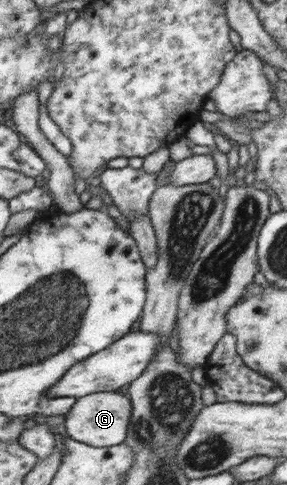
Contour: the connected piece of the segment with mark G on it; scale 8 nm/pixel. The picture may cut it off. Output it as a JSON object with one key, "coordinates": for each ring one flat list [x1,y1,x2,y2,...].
{"coordinates":[[94,392,75,399,64,417,60,431,66,436,94,448,110,447,122,443,126,434,126,424,132,412,130,398,112,392]]}

